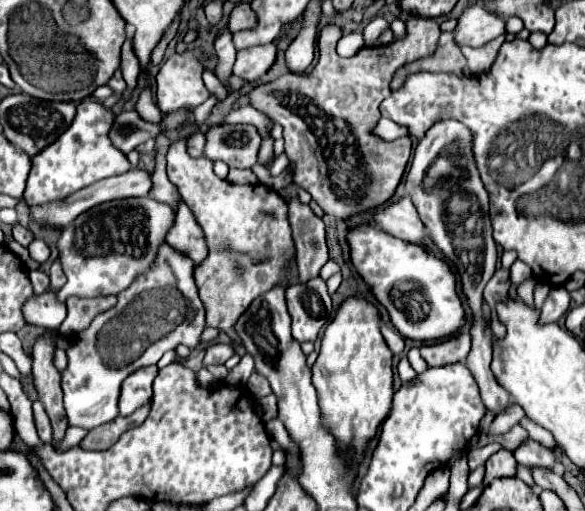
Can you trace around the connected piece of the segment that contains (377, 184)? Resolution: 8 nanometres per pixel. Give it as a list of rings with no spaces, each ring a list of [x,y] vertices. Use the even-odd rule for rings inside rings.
[[[409,18],[405,22],[405,26],[407,26],[407,34],[403,38],[391,42],[389,46],[361,48],[355,56],[341,58],[335,52],[337,40],[341,38],[341,28],[337,28],[335,24],[327,24],[319,32],[321,58],[311,74],[303,74],[303,76],[283,74],[275,82],[263,84],[249,92],[251,104],[255,108],[259,108],[265,116],[269,116],[271,120],[275,120],[283,126],[285,154],[289,156],[291,164],[295,166],[295,178],[293,178],[295,184],[299,188],[307,190],[313,196],[313,200],[325,210],[325,214],[331,214],[333,218],[347,218],[347,216],[377,208],[383,202],[387,202],[393,196],[397,184],[401,182],[407,162],[411,158],[411,138],[403,136],[393,142],[385,142],[373,134],[373,128],[377,126],[377,122],[381,118],[379,104],[391,92],[389,82],[393,78],[393,72],[407,62],[429,56],[437,48],[439,24],[435,20]]]

